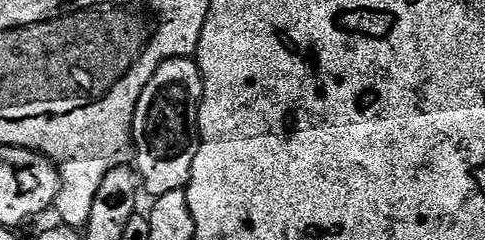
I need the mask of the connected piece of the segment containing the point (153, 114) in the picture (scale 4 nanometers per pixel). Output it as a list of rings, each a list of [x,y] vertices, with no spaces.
[[[171,57],[163,61],[161,67],[149,79],[145,91],[141,91],[141,99],[135,108],[135,118],[131,121],[133,138],[134,168],[141,182],[141,189],[148,198],[154,199],[161,195],[169,195],[169,191],[186,190],[191,172],[193,159],[199,146],[199,102],[203,99],[203,77],[199,74],[198,64],[189,57]]]

